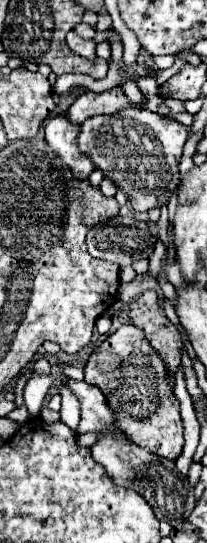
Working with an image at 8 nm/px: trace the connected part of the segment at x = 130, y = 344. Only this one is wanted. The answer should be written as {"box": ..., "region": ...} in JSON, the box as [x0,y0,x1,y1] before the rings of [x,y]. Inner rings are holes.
{"box":[85,324,183,460],"region":[[[125,324],[113,332],[87,360],[85,364],[85,382],[97,386],[111,410],[117,416],[117,426],[125,434],[149,452],[175,460],[183,450],[183,422],[179,416],[179,404],[169,390],[167,372],[163,360],[149,346],[143,330]]]}

